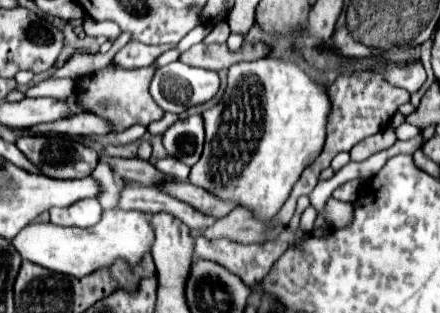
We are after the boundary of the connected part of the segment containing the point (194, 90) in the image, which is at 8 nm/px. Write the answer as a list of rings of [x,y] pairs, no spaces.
[[[176,60],[156,70],[150,94],[164,112],[180,114],[190,106],[208,102],[218,92],[218,86],[220,78],[216,72],[192,68]]]

